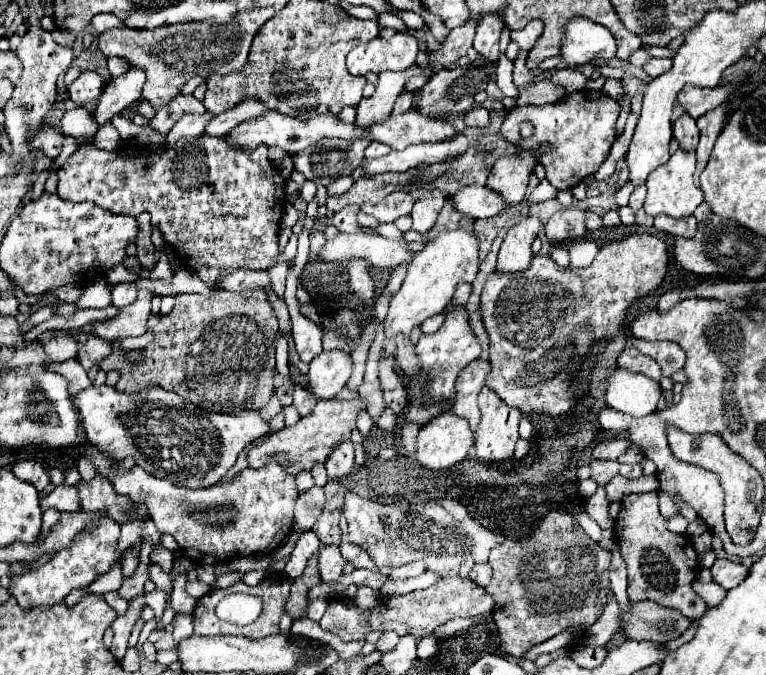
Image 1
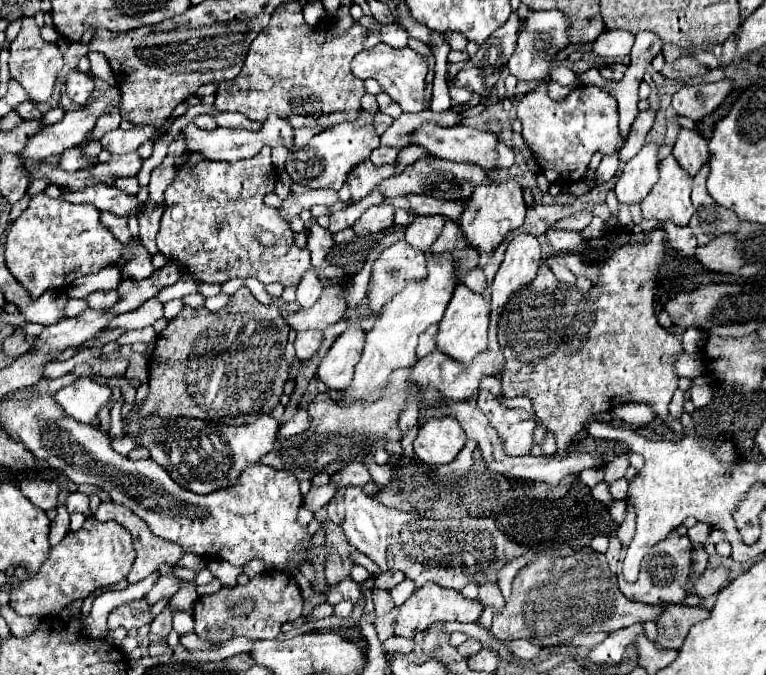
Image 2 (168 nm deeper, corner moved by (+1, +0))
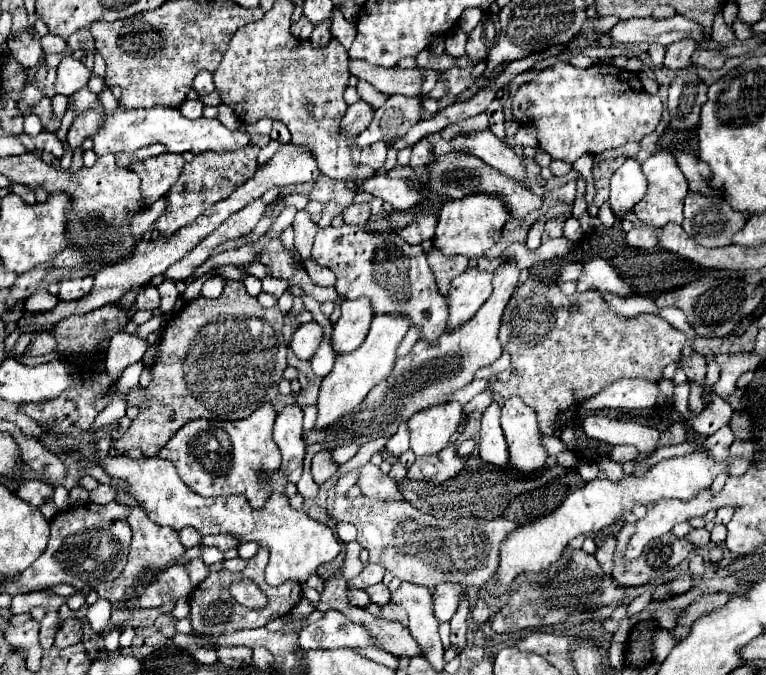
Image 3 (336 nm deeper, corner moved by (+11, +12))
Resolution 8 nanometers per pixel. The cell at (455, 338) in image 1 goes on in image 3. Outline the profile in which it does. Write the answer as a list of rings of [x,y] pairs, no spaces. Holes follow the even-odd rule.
[[[468,268],[460,276],[456,276],[450,282],[450,292],[446,298],[450,308],[446,330],[452,332],[454,328],[460,328],[460,324],[472,320],[472,316],[488,300],[490,292],[492,292],[492,272]]]

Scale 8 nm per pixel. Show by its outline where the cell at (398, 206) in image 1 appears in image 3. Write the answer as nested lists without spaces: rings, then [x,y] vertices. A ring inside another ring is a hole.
[[[364,202],[364,204],[352,204],[352,206],[344,208],[342,218],[344,218],[346,224],[364,226],[368,222],[368,218],[370,218],[370,204]]]

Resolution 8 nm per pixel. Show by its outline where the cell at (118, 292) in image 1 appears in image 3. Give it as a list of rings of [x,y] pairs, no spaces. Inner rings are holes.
[[[92,276],[78,278],[78,280],[68,280],[68,282],[60,282],[58,298],[60,300],[78,300],[78,298],[86,296],[92,290],[92,284],[94,284]]]

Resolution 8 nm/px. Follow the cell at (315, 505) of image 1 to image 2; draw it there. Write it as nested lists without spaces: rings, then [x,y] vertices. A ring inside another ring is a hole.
[[[330,480],[330,484],[326,484],[326,486],[312,486],[310,488],[310,492],[308,492],[308,496],[304,498],[304,508],[308,508],[308,510],[312,510],[312,512],[316,512],[316,510],[320,510],[324,504],[328,504],[330,500],[332,500],[332,496],[338,492],[338,482],[334,482],[334,480]]]

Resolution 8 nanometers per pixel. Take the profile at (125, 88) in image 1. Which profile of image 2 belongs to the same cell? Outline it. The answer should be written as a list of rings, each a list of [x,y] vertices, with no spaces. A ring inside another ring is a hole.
[[[110,88],[106,94],[96,98],[90,106],[76,110],[76,112],[66,112],[64,118],[52,126],[46,126],[38,130],[34,136],[30,136],[28,144],[22,148],[18,154],[20,158],[42,162],[50,156],[60,156],[64,150],[78,146],[84,142],[86,134],[94,128],[98,116],[108,108],[118,104],[120,92],[118,88]]]

